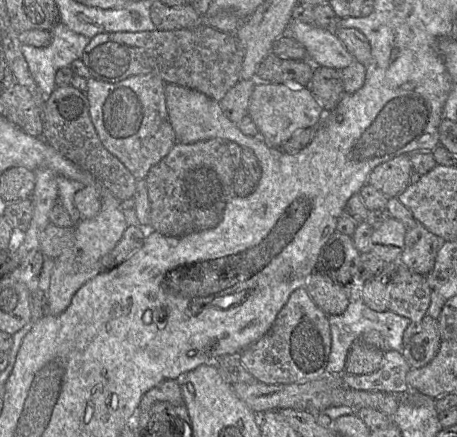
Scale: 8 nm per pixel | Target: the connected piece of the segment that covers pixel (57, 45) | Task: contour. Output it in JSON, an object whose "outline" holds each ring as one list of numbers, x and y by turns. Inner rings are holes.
{"outline":[[61,22,49,32,51,43,47,47,21,44,21,52,31,76,46,98,56,88,56,72,63,67,69,67,74,60,81,59,90,41,90,38,70,30]]}

